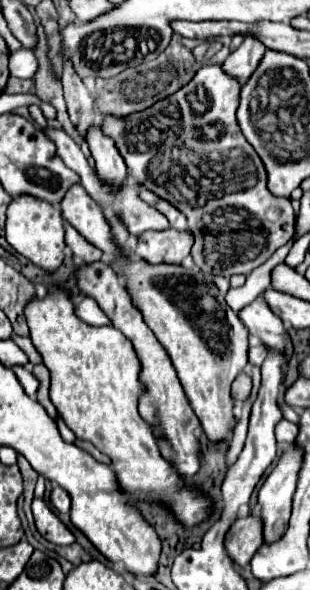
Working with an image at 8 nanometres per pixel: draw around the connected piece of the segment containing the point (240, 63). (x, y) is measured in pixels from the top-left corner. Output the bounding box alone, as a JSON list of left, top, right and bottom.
[224,35,266,83]

